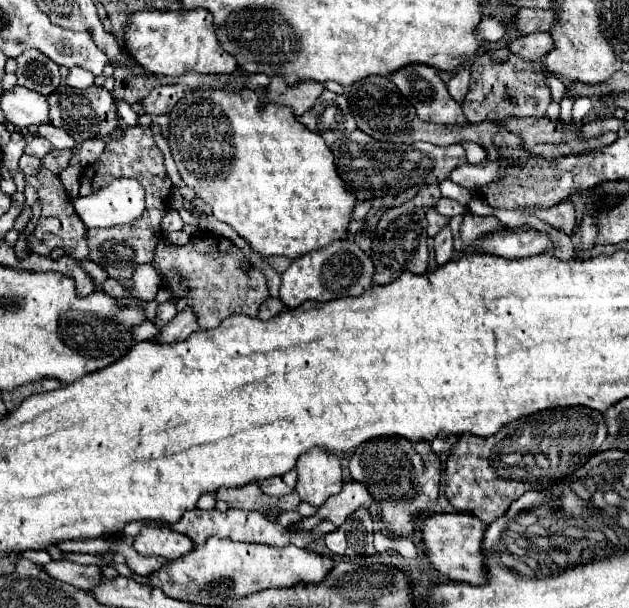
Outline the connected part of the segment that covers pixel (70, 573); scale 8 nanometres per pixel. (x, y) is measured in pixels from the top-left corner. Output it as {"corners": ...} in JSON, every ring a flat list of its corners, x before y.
{"corners":[[51,560,49,564,41,564,39,568,51,574,51,578,77,586,81,590,91,590,101,580,101,572,97,566,83,566,69,560]]}

